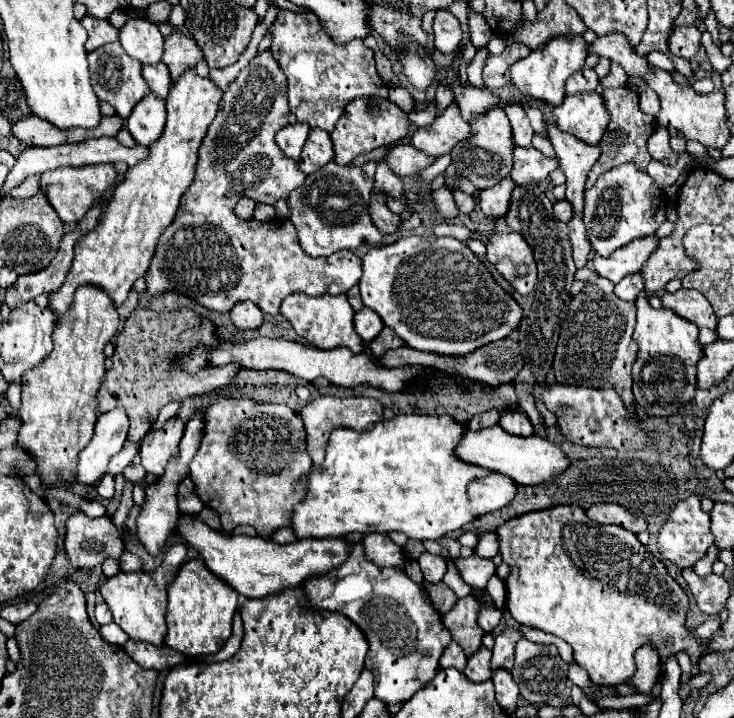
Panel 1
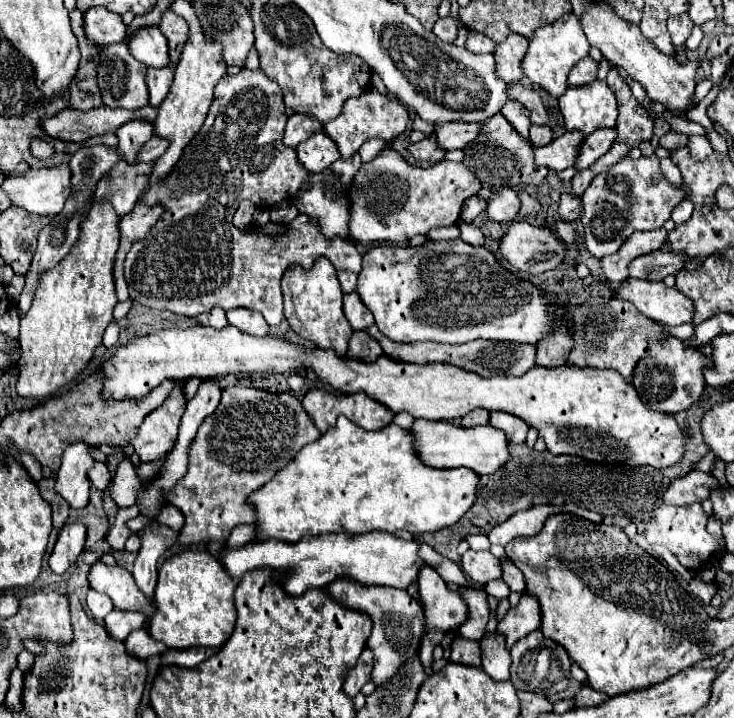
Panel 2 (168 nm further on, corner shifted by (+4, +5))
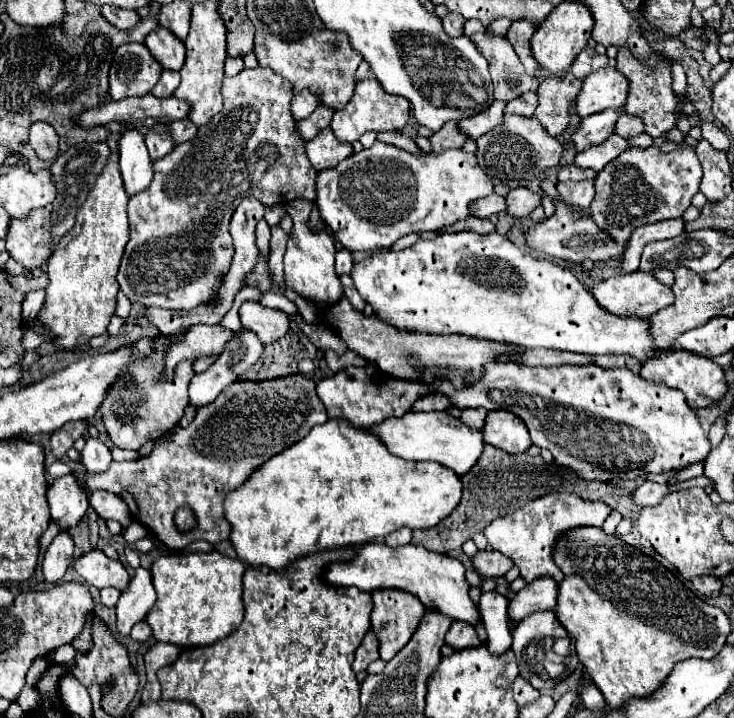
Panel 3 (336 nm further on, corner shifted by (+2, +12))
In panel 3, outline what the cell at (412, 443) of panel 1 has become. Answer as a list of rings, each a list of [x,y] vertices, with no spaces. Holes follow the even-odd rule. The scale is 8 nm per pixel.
[[[333,418],[327,424],[315,426],[303,440],[263,462],[259,472],[251,472],[243,486],[227,494],[223,512],[231,524],[229,540],[239,560],[251,568],[267,566],[275,572],[285,572],[293,560],[309,554],[367,544],[399,528],[431,528],[457,508],[461,488],[461,478],[455,476],[455,472],[447,472],[447,468],[439,468],[439,464],[431,462],[399,460],[391,456],[369,430]]]

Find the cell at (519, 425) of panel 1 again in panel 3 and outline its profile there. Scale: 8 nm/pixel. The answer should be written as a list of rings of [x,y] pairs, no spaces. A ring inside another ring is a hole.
[[[489,412],[483,426],[483,440],[507,454],[523,454],[531,446],[527,426],[511,412]]]

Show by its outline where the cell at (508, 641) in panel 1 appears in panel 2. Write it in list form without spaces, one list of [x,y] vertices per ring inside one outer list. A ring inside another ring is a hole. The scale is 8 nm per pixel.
[[[523,595],[517,607],[509,609],[507,615],[497,623],[497,633],[505,637],[507,649],[511,649],[517,639],[523,639],[525,635],[533,633],[539,627],[539,621],[541,615],[537,607],[537,599]]]

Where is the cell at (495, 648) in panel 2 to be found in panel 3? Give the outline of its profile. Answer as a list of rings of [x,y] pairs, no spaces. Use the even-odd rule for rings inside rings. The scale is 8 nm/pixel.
[[[483,592],[479,600],[479,612],[487,630],[489,652],[503,654],[511,648],[511,632],[507,626],[507,598],[497,592]]]

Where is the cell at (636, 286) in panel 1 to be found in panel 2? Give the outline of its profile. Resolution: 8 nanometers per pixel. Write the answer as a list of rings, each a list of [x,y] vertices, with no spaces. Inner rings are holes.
[[[649,253],[649,255],[641,255],[637,259],[633,259],[633,263],[629,265],[629,277],[633,279],[645,279],[645,281],[663,281],[665,275],[669,273],[677,273],[681,269],[681,263],[685,263],[685,259],[681,259],[681,255],[669,255],[669,253]]]

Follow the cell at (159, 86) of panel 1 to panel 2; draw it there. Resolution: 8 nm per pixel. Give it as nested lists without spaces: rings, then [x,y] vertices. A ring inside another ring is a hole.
[[[151,67],[147,69],[147,87],[149,87],[149,93],[151,93],[151,99],[149,99],[149,105],[151,107],[159,107],[161,101],[165,99],[165,95],[169,93],[169,83],[173,81],[173,67]]]

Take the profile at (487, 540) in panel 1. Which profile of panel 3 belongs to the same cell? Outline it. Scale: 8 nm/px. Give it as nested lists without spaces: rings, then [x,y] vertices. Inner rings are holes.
[[[551,492],[547,496],[541,496],[537,500],[531,500],[527,506],[515,510],[513,514],[495,518],[485,530],[485,538],[489,540],[493,550],[503,552],[509,556],[515,564],[525,562],[525,572],[521,576],[531,582],[539,576],[553,576],[557,582],[563,580],[563,572],[553,560],[555,542],[559,536],[563,536],[567,530],[581,528],[581,526],[601,526],[605,518],[611,514],[611,508],[603,502],[587,502],[575,494],[569,492]]]

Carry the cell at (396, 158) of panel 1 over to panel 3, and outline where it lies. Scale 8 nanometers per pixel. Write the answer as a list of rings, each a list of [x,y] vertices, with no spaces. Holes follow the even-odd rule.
[[[447,122],[439,132],[435,132],[431,138],[433,152],[443,152],[449,148],[463,148],[467,136],[459,130],[457,122]]]

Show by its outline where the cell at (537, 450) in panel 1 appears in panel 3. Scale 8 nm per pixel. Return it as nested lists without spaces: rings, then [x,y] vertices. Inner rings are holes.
[[[409,412],[407,416],[389,418],[383,420],[381,424],[375,424],[371,432],[379,436],[379,440],[393,456],[415,460],[415,462],[421,460],[437,462],[453,470],[457,476],[463,476],[473,468],[473,464],[477,462],[485,446],[481,430],[467,428],[465,424],[461,424],[459,418],[451,416],[449,412]]]

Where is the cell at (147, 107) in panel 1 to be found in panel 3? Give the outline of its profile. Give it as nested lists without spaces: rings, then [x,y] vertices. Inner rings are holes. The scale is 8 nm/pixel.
[[[127,128],[119,140],[119,166],[123,174],[125,192],[135,196],[143,192],[153,180],[151,158],[147,154],[145,136],[137,128]]]

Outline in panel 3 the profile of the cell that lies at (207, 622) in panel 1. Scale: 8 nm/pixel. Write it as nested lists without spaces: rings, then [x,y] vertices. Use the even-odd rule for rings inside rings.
[[[191,552],[187,556],[161,556],[151,564],[151,580],[157,602],[147,614],[147,624],[157,642],[175,646],[209,646],[229,636],[243,620],[243,578],[245,566],[213,552]]]

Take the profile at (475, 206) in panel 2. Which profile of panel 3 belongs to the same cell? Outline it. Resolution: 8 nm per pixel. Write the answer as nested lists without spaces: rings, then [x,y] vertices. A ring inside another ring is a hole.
[[[491,194],[487,198],[479,198],[475,202],[469,204],[469,212],[477,218],[489,218],[493,214],[499,214],[499,212],[505,212],[507,206],[505,206],[505,198],[503,196],[497,196],[497,194]]]

